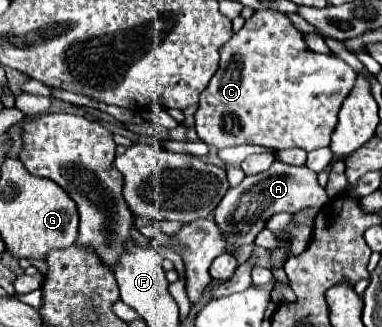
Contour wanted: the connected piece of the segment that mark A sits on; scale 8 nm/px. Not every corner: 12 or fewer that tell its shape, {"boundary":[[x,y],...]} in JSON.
{"boundary":[[274,164],[214,210],[224,252],[256,240],[270,216],[330,202],[306,166]]}

